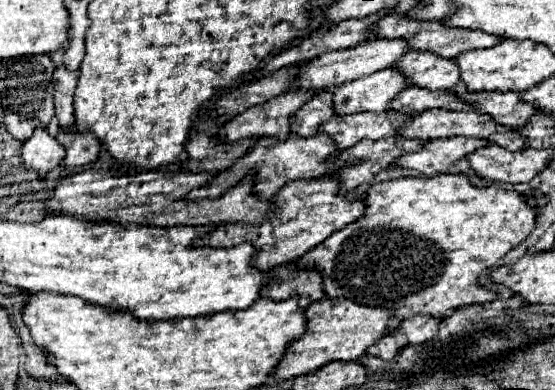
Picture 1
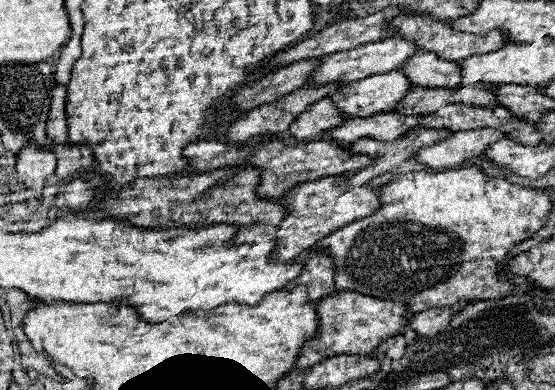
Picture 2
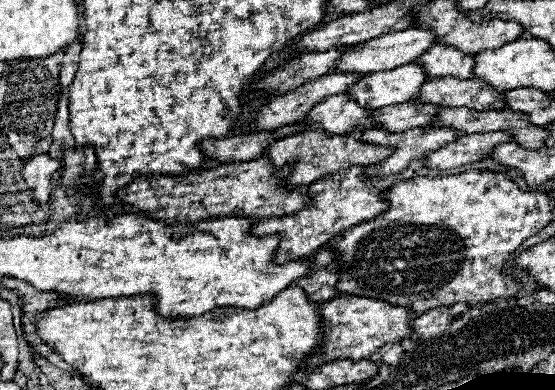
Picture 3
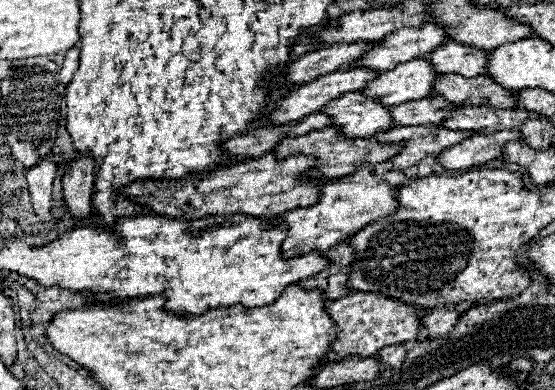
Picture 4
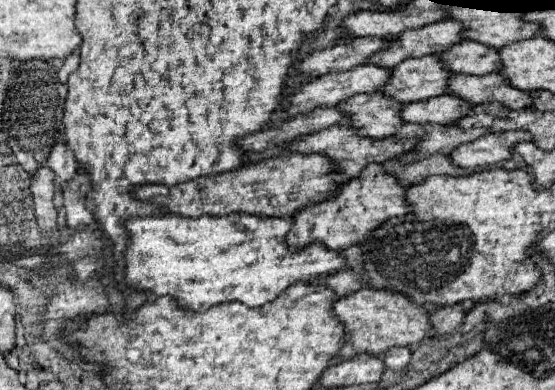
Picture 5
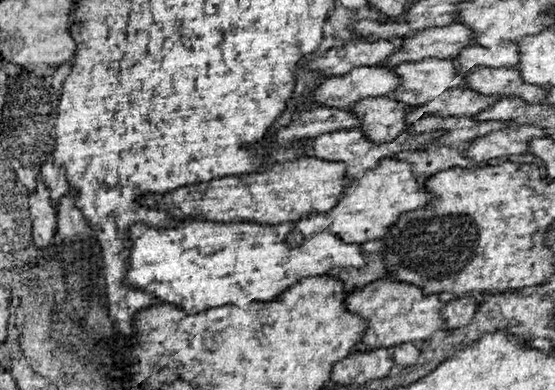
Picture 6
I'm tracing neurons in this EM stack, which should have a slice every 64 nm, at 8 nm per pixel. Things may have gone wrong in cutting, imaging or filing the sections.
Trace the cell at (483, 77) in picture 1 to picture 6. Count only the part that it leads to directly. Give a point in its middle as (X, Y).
(554, 59)

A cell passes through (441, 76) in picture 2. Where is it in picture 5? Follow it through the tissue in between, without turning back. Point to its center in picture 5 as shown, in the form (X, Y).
(468, 58)

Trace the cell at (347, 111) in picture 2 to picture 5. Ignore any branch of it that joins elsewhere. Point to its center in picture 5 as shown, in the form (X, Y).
(418, 79)

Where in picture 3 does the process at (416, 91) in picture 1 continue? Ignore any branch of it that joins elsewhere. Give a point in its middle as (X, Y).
(442, 92)

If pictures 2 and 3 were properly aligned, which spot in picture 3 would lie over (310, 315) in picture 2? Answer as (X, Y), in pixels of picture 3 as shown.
(304, 320)

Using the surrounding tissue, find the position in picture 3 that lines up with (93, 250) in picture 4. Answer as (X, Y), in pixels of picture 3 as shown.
(93, 250)

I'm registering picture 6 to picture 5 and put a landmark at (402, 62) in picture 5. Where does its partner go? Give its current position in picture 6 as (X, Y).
(396, 67)

